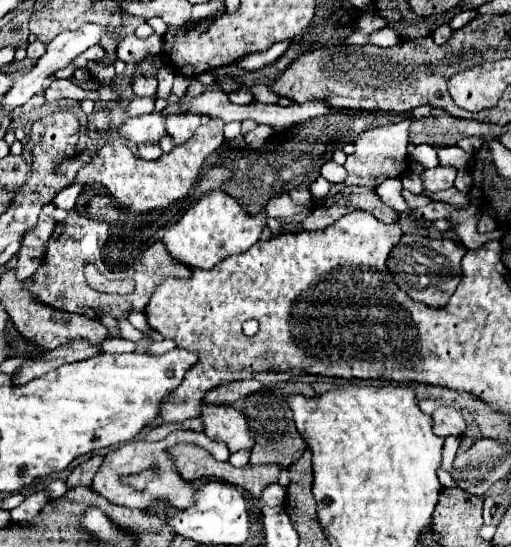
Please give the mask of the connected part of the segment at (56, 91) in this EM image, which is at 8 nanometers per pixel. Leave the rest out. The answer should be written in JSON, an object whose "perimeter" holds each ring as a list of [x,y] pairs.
{"perimeter":[[[55,79],[49,89],[45,89],[45,99],[49,103],[53,101],[59,101],[59,99],[77,99],[77,101],[83,101],[83,99],[89,99],[91,91],[85,91],[77,85],[73,85],[69,79]]]}

